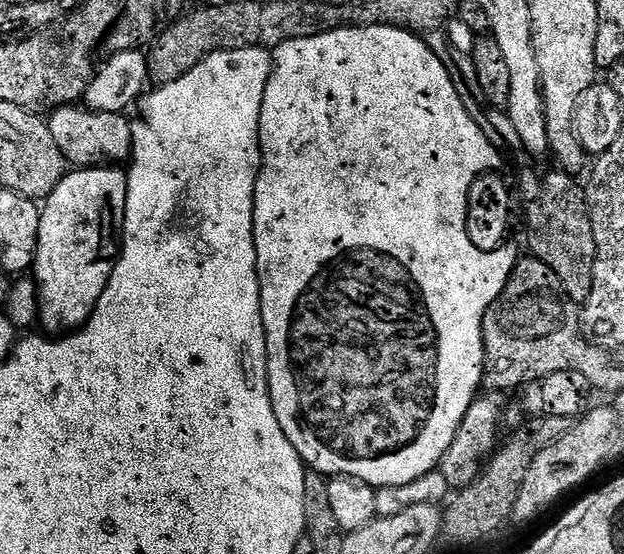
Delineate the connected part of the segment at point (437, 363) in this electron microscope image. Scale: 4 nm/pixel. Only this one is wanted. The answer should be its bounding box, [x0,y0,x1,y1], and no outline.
[255,26,521,487]

